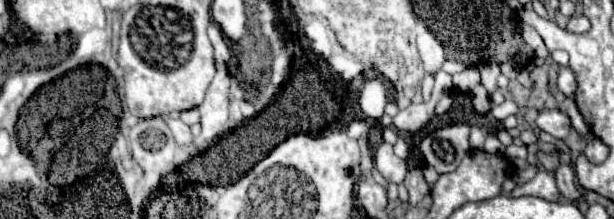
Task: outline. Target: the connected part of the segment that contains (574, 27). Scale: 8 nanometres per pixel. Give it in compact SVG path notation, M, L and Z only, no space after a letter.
M571 17L569 25L567 25L567 31L571 33L587 33L591 29L591 23L587 17Z

